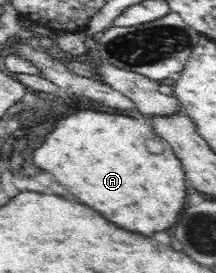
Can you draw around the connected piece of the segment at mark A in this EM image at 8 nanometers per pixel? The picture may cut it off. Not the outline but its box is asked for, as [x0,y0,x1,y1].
[33,106,186,236]

